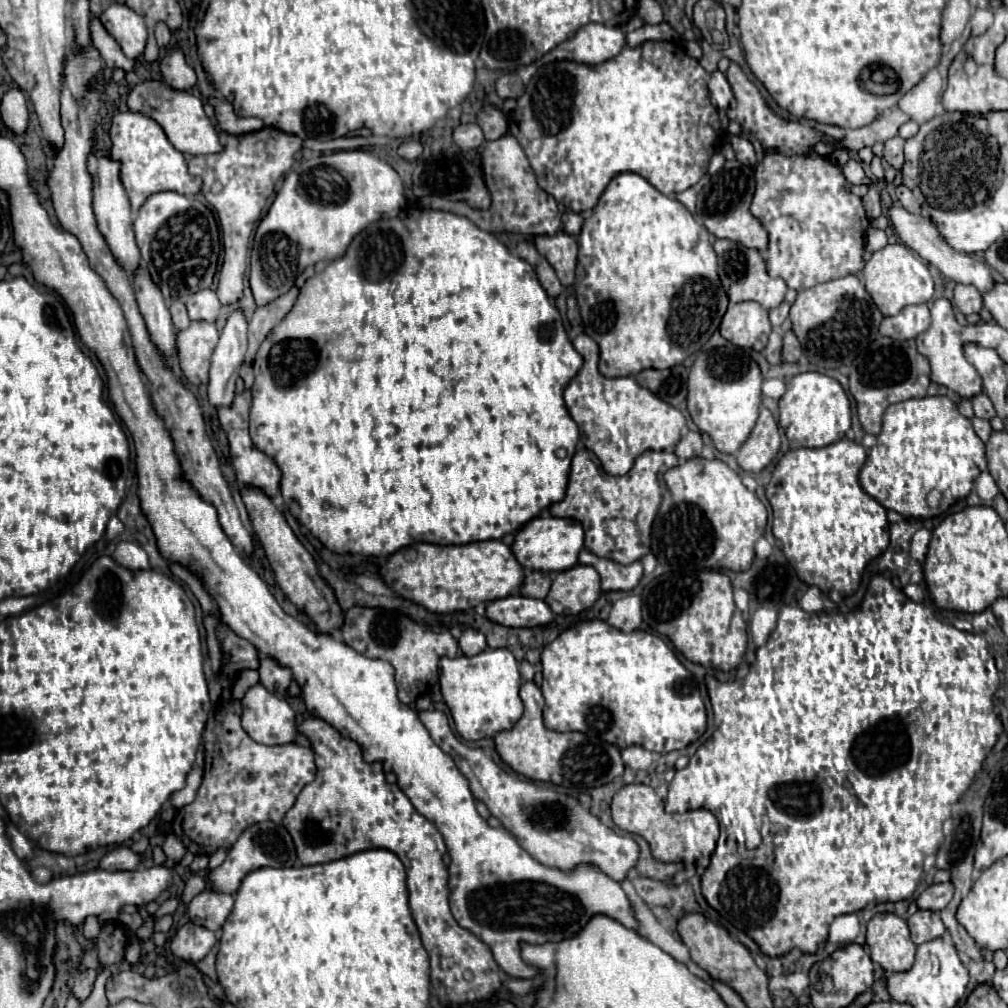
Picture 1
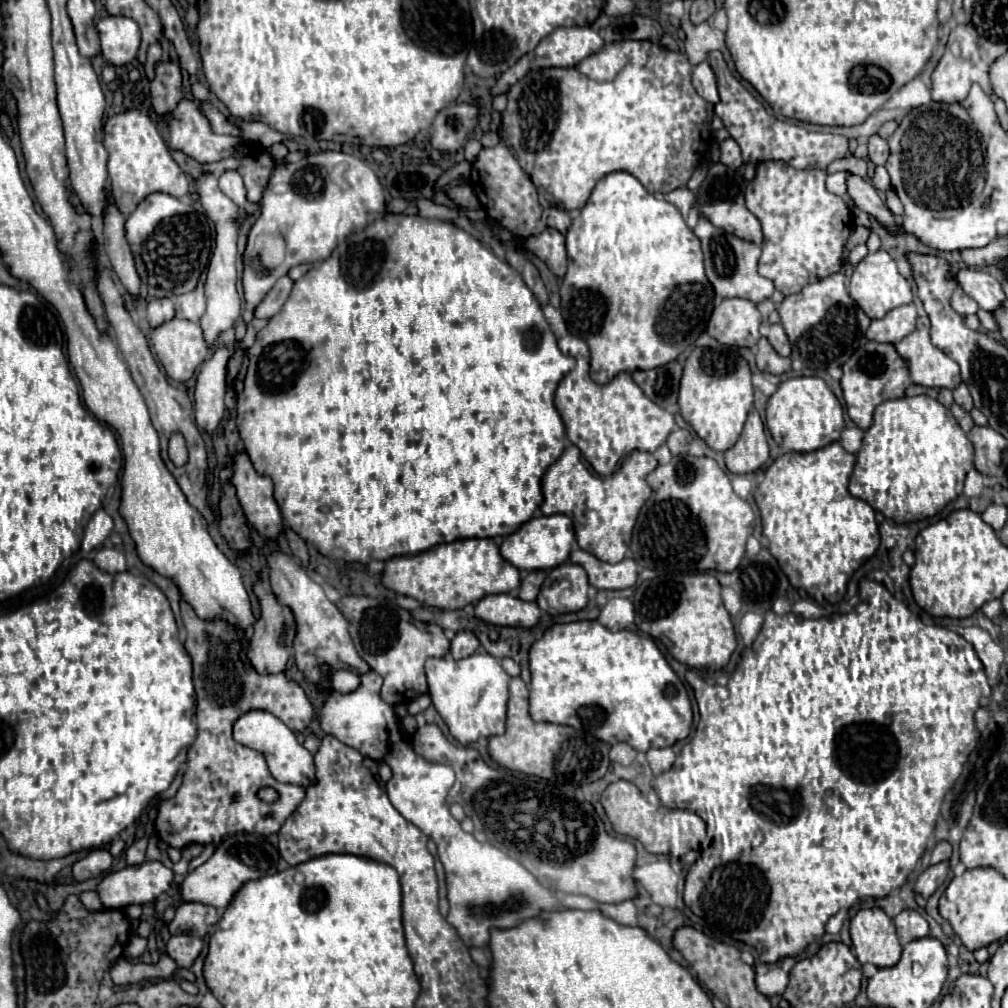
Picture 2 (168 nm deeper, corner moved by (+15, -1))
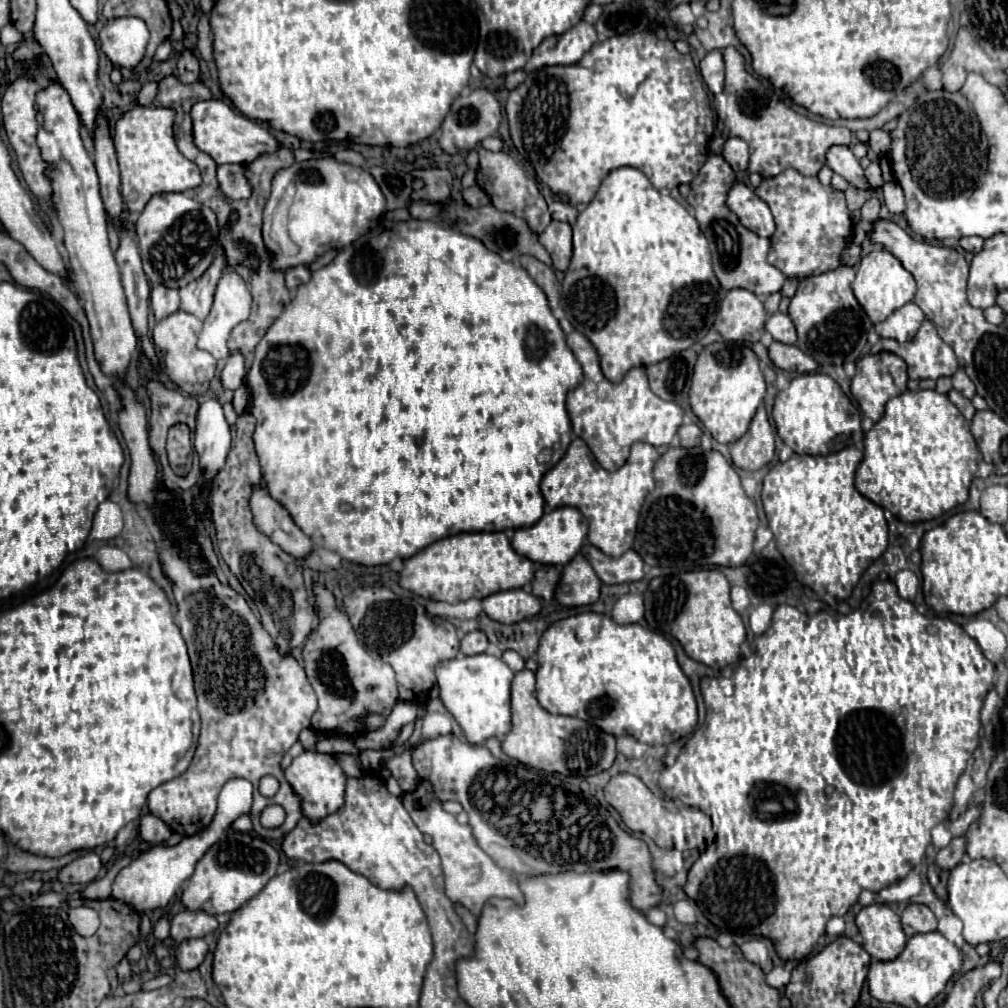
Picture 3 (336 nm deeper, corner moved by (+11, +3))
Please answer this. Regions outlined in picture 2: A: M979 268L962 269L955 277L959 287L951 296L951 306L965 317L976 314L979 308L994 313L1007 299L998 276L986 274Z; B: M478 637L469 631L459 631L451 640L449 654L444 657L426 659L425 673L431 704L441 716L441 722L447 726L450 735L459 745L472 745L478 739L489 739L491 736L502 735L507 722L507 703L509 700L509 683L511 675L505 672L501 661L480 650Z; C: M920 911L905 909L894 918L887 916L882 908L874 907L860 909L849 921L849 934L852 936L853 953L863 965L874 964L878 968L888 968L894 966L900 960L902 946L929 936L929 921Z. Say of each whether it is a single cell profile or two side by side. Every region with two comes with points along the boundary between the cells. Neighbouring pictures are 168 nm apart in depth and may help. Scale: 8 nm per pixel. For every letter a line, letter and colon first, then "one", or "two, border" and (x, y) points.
A: two, border (959, 287), (970, 296), (979, 307)
B: two, border (479, 650), (460, 659), (456, 659), (449, 654)
C: two, border (893, 918), (893, 926), (901, 946)

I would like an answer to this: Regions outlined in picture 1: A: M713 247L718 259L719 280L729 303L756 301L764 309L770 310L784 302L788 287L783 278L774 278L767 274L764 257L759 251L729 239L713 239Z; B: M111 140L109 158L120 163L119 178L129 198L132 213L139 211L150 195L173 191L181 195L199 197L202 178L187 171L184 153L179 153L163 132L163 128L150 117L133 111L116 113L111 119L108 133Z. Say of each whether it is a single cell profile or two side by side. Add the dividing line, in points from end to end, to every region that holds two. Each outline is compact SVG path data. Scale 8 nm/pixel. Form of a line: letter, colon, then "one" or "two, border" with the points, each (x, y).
A: one
B: one

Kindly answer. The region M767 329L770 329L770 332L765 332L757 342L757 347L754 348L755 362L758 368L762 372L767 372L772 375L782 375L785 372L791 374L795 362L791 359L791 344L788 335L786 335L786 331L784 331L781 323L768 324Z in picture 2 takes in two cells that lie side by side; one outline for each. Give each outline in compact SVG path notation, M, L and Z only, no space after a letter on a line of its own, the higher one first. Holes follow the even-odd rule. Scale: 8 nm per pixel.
M781 323L768 324L767 329L770 329L770 332L765 332L764 336L768 343L772 345L772 348L780 356L791 357L791 344Z
M764 335L757 342L757 347L754 348L755 362L762 372L767 372L774 375L782 375L785 372L791 374L795 364L791 357L780 356L772 345L768 343Z

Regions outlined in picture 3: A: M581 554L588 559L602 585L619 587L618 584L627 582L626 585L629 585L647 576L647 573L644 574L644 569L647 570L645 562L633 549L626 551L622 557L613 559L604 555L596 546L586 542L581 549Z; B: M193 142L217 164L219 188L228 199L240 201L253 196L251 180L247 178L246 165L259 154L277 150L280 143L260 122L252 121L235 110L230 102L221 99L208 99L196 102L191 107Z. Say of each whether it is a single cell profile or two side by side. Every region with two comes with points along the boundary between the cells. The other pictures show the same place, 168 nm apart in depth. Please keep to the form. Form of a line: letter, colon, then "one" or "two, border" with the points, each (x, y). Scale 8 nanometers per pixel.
A: one
B: two, border (217, 165), (228, 162), (238, 162), (245, 165)

